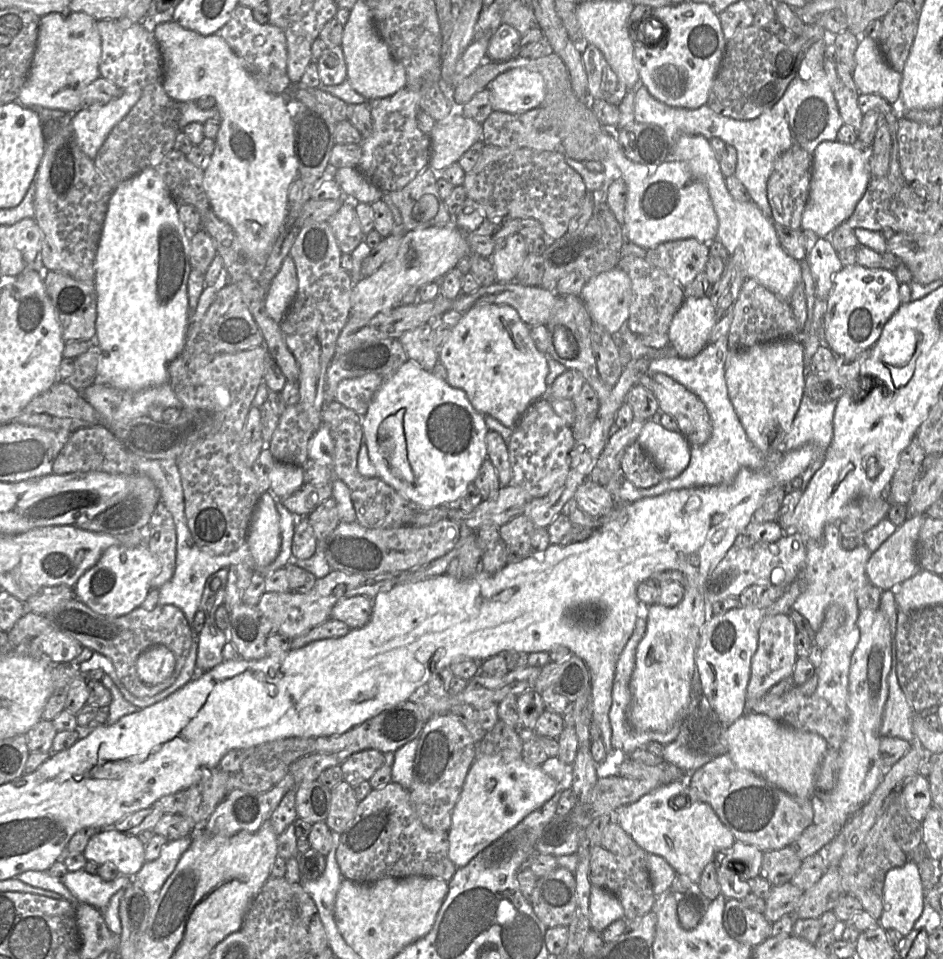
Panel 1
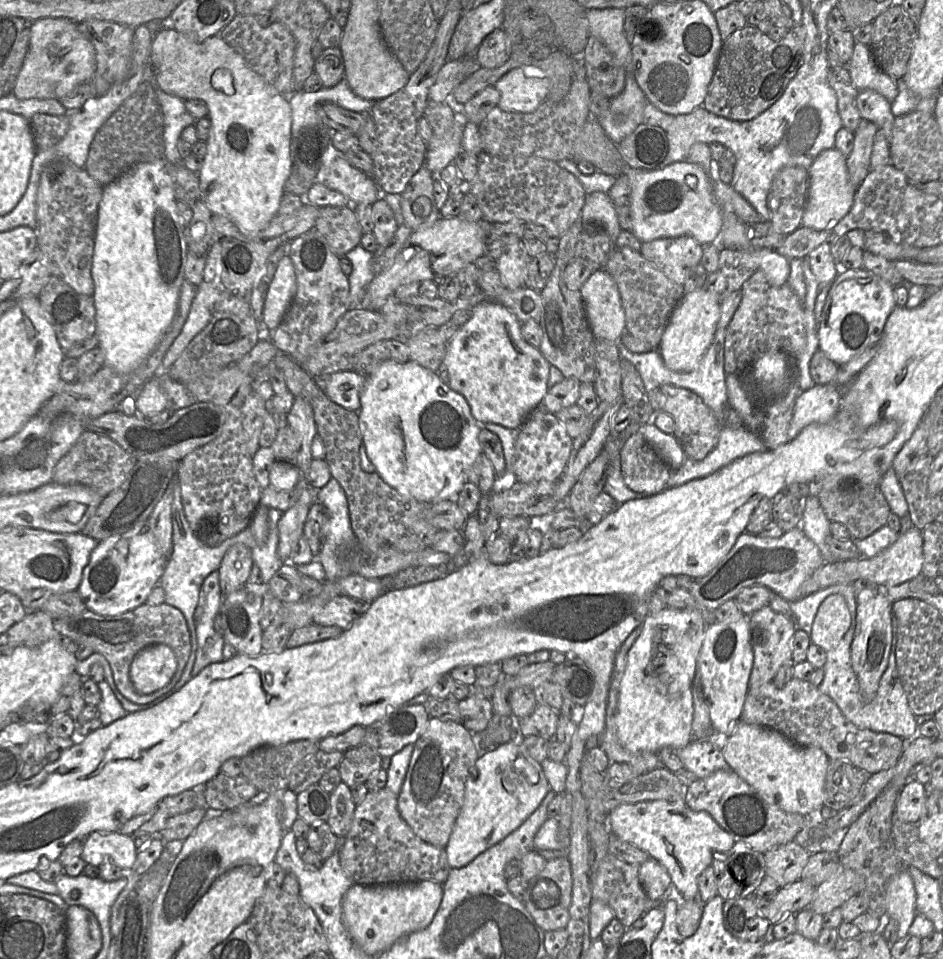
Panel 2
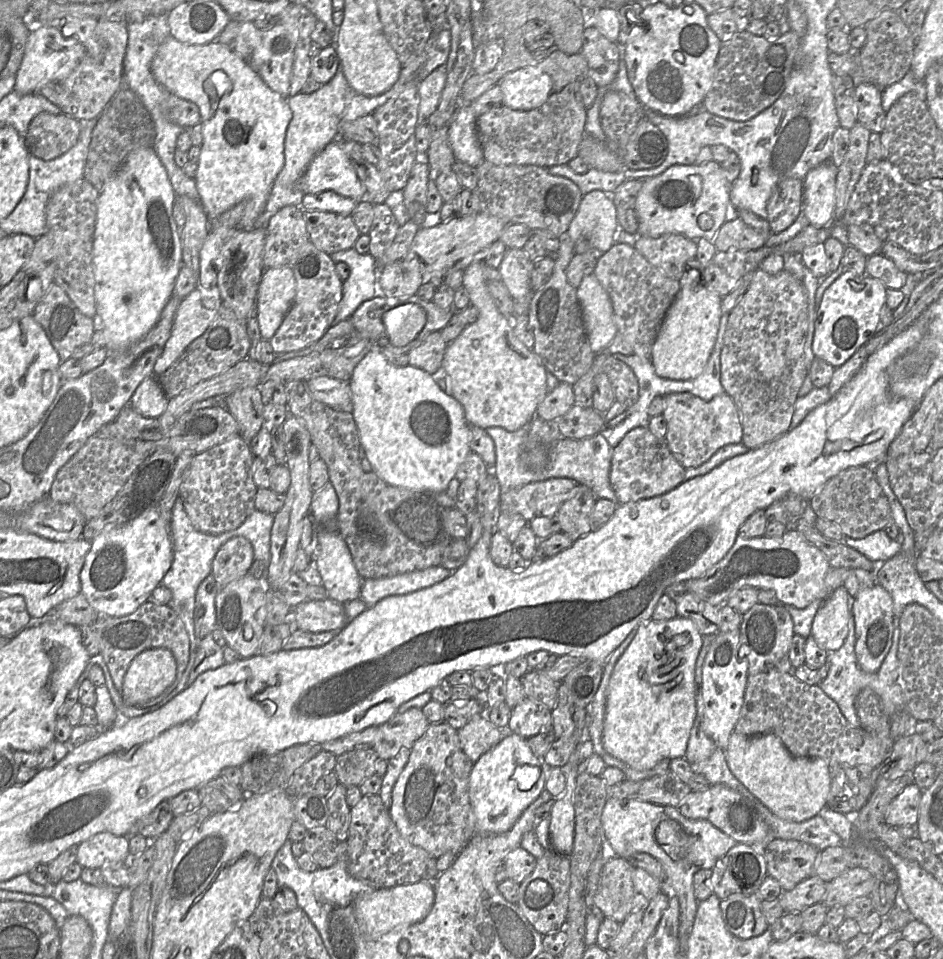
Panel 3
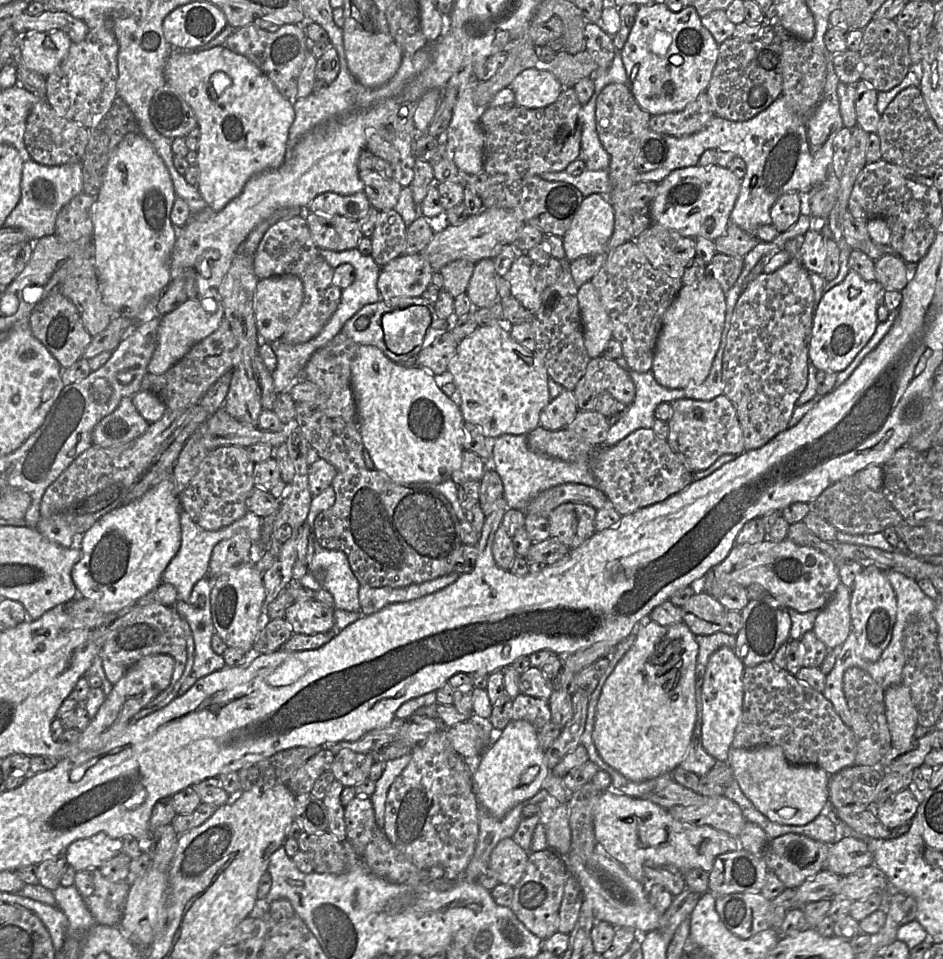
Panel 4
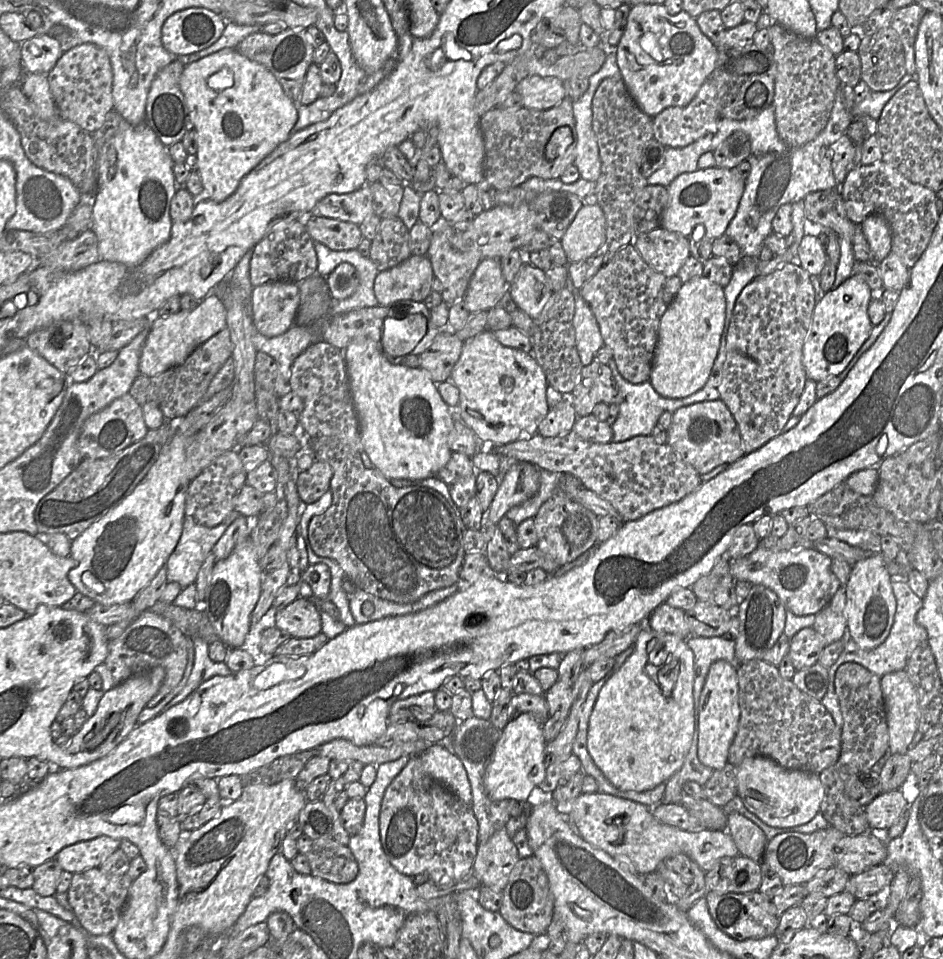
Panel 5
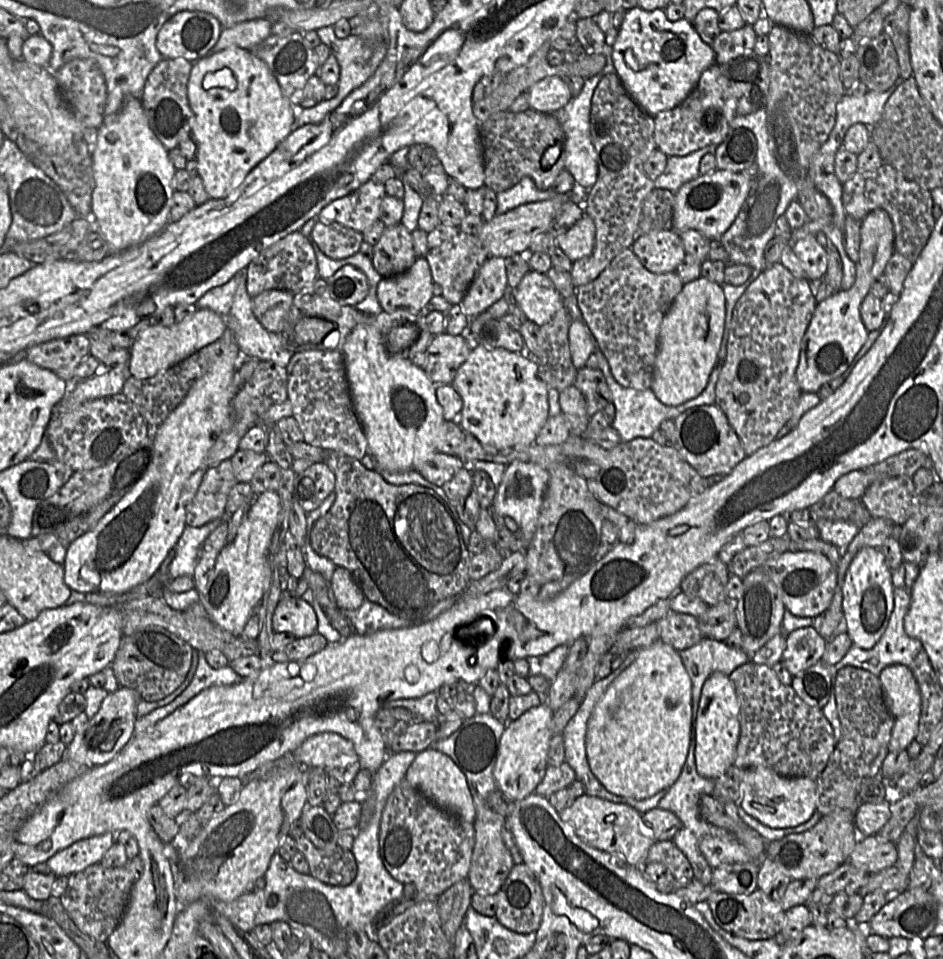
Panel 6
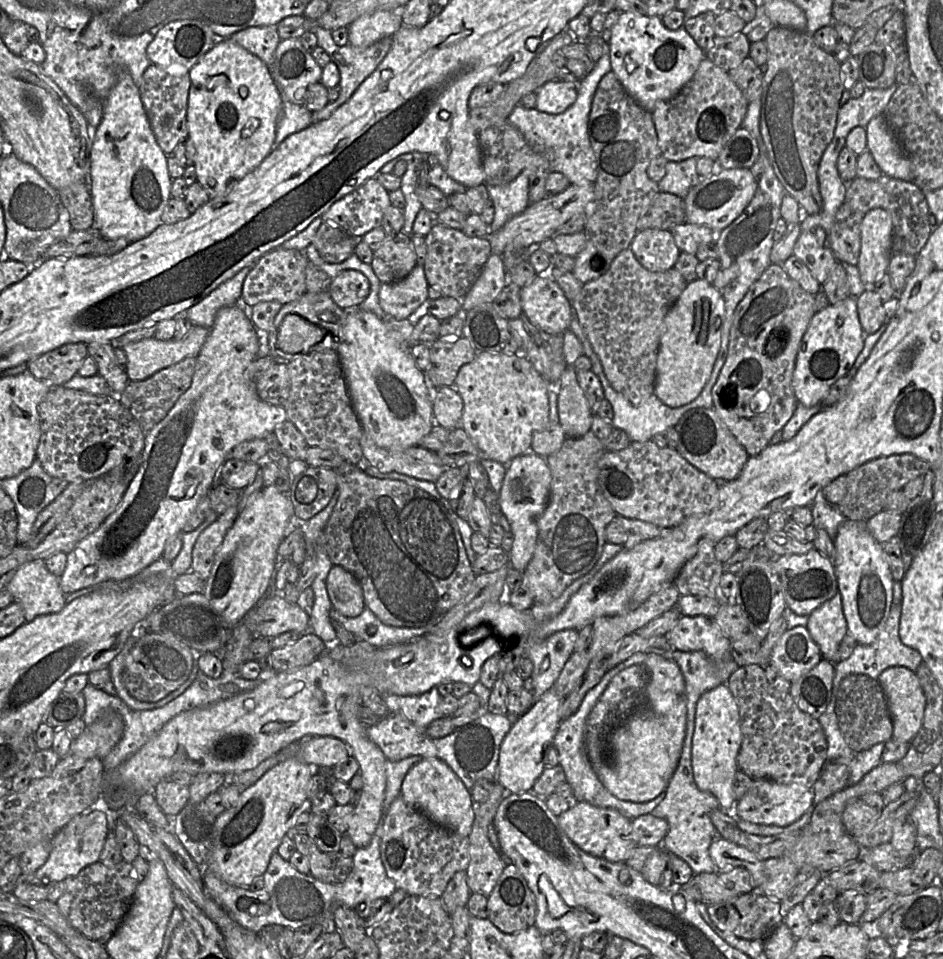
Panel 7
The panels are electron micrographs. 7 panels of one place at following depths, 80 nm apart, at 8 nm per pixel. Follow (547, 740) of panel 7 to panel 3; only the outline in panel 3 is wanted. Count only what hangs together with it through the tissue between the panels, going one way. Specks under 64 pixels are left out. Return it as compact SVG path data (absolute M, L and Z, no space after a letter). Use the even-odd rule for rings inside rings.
M505 731L502 740L475 761L469 777L476 834L508 831L545 789L546 772L546 764L532 752L527 739Z

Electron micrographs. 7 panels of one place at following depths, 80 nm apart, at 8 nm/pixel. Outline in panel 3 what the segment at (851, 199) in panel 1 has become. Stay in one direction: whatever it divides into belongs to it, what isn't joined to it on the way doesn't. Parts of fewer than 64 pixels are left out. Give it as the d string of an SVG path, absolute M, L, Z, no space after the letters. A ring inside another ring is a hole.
M829 160L811 169L803 180L803 212L814 227L824 228L834 221L837 172Z

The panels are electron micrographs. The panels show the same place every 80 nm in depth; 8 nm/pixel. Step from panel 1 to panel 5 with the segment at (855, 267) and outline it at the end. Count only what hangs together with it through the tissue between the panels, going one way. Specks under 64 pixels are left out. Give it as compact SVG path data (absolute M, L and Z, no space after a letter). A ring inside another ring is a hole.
M852 274L838 288L824 294L814 308L803 346L802 364L807 378L819 382L839 375L847 367L873 329L867 312L872 297L873 291L858 274Z

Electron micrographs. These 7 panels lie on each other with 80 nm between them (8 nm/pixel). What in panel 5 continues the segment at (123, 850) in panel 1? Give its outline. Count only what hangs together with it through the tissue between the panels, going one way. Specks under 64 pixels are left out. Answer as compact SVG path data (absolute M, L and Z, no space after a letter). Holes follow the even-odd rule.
M102 835L63 848L58 852L55 859L63 871L74 874L99 868L119 847L120 840Z

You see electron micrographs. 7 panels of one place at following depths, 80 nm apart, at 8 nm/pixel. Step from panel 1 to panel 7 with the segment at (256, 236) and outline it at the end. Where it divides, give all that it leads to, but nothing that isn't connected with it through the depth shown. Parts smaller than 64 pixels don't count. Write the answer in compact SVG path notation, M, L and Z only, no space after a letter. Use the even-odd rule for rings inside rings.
M218 38L215 45L190 68L189 77L187 156L195 167L197 182L213 199L224 195L272 151L282 100L269 66L230 38Z

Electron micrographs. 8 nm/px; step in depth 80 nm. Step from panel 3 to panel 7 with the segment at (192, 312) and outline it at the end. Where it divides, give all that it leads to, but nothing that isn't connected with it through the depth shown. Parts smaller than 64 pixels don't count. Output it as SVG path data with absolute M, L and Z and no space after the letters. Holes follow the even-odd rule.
M192 326L186 337L179 341L161 341L152 337L126 343L122 348L127 356L125 372L129 380L145 380L186 357L197 356L209 331L208 328Z

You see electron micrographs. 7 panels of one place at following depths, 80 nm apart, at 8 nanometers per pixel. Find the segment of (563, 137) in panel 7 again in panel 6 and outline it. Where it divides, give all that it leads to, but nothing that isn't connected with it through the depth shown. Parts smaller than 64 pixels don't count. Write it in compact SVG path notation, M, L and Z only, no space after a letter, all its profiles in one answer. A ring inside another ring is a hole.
M604 43L602 46L602 54L606 59L604 68L596 75L586 78L581 92L577 96L572 97L563 108L554 113L550 113L554 114L565 134L564 151L566 151L566 160L564 168L572 174L575 179L576 186L580 190L591 189L596 183L598 177L597 154L590 135L590 112L592 96L602 77L608 73L615 72L611 46Z

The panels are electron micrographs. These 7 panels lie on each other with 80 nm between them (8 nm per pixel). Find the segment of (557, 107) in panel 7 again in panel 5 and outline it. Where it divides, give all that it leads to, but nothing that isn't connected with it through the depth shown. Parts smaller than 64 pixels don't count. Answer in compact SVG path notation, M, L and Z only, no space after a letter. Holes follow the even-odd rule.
M527 76L517 84L515 92L521 97L522 107L532 110L550 109L567 97L564 82L554 76Z

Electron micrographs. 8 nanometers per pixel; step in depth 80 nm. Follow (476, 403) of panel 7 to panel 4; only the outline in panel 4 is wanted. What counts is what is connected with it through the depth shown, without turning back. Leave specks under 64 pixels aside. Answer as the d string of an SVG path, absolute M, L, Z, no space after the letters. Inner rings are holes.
M481 325L471 335L458 343L457 350L448 365L453 383L459 393L459 406L464 421L478 427L488 439L503 434L527 435L539 425L540 413L551 398L548 389L549 375L534 351L518 344L509 333L509 326Z

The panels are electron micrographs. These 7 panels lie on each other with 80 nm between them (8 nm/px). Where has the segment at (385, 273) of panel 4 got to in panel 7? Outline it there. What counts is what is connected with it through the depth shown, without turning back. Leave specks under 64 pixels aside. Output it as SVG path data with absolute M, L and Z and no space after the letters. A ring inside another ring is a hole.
M417 264L404 279L381 284L380 306L388 316L397 320L407 319L426 307L428 287L424 267Z

